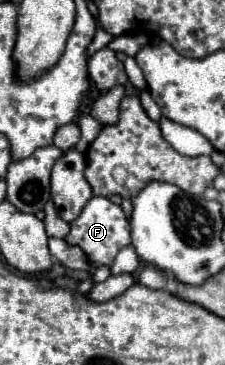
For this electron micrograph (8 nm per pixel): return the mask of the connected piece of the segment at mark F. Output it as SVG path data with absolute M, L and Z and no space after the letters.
M92 197L82 209L82 213L74 219L74 223L70 223L70 233L66 237L66 243L72 247L80 247L86 253L88 263L92 267L102 267L102 265L110 267L114 255L122 247L130 245L130 223L122 213L120 205L114 205L106 197Z

